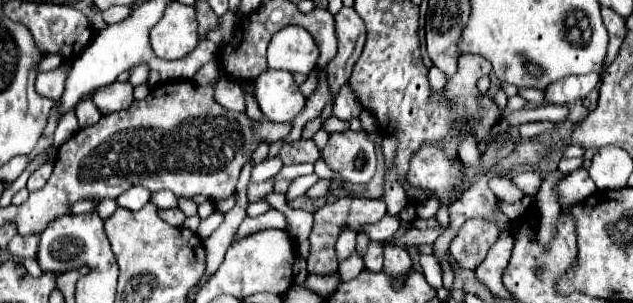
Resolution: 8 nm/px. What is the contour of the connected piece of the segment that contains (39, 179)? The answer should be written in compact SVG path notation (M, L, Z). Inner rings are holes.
M40 166L36 172L32 172L31 176L28 178L26 188L30 192L34 192L34 190L40 190L48 182L48 178L50 178L50 174L52 174L52 166Z

